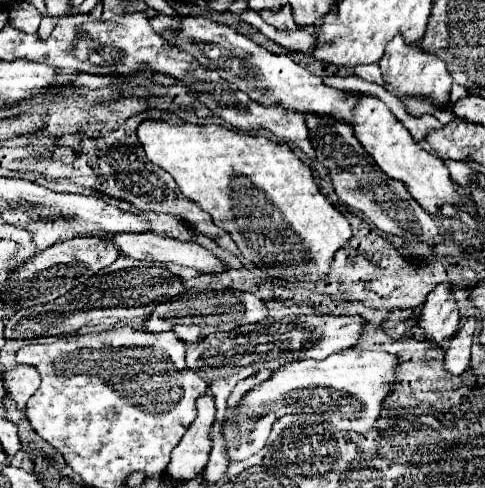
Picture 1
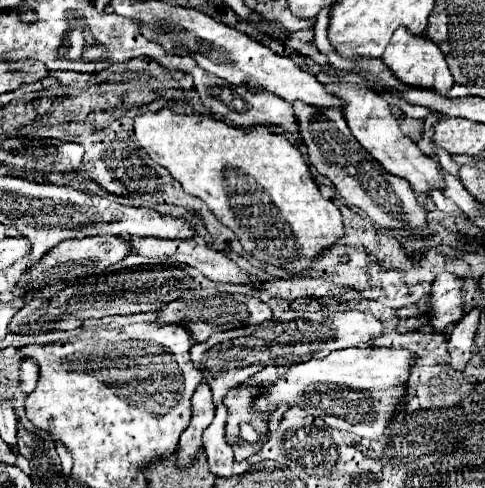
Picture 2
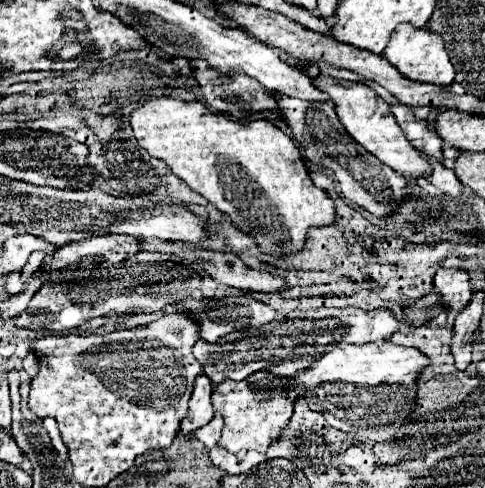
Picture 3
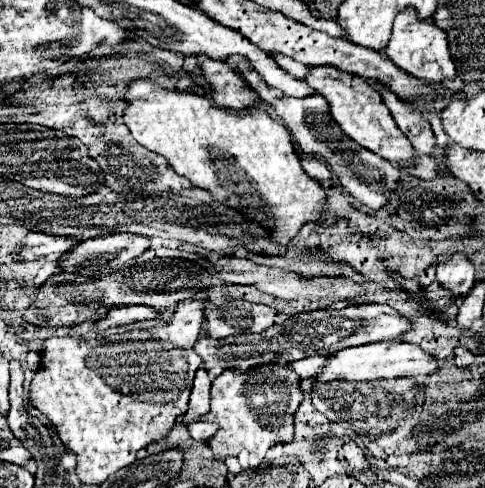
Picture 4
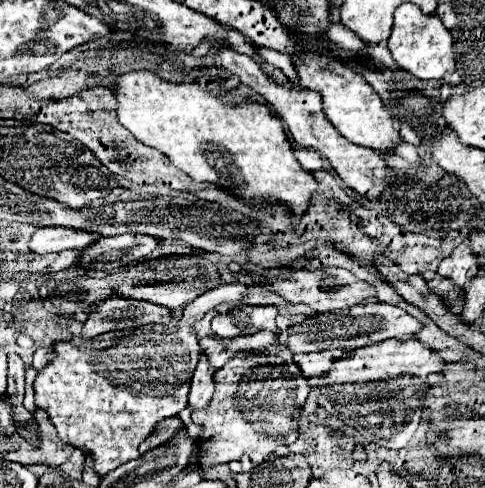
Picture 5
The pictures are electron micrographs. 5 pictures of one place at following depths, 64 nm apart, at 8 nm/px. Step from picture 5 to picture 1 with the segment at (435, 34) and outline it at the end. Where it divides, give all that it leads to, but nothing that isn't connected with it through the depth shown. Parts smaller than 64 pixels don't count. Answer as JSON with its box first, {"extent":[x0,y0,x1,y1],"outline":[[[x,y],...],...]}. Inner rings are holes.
{"extent":[378,36,452,110],"outline":[[[396,36],[386,46],[386,52],[384,52],[382,60],[378,62],[378,66],[380,66],[382,78],[384,78],[384,88],[392,96],[396,96],[400,102],[404,98],[414,98],[414,100],[428,102],[438,110],[442,110],[450,102],[448,94],[450,94],[450,86],[452,86],[452,76],[448,76],[446,64],[440,62],[438,56],[432,56],[428,52],[424,54],[424,50],[418,44],[408,46],[408,44],[404,44],[402,36]]]}

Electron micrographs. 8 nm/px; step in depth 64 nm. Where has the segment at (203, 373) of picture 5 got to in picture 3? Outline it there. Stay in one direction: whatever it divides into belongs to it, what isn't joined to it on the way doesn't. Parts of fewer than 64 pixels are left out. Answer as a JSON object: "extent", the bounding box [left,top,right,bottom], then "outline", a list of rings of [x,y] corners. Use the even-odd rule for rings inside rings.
{"extent":[182,374,214,436],"outline":[[[202,374],[196,378],[196,386],[190,398],[190,412],[182,424],[184,436],[194,436],[198,428],[202,428],[214,418],[214,406],[210,402],[210,396],[212,396],[212,382],[208,376]]]}

